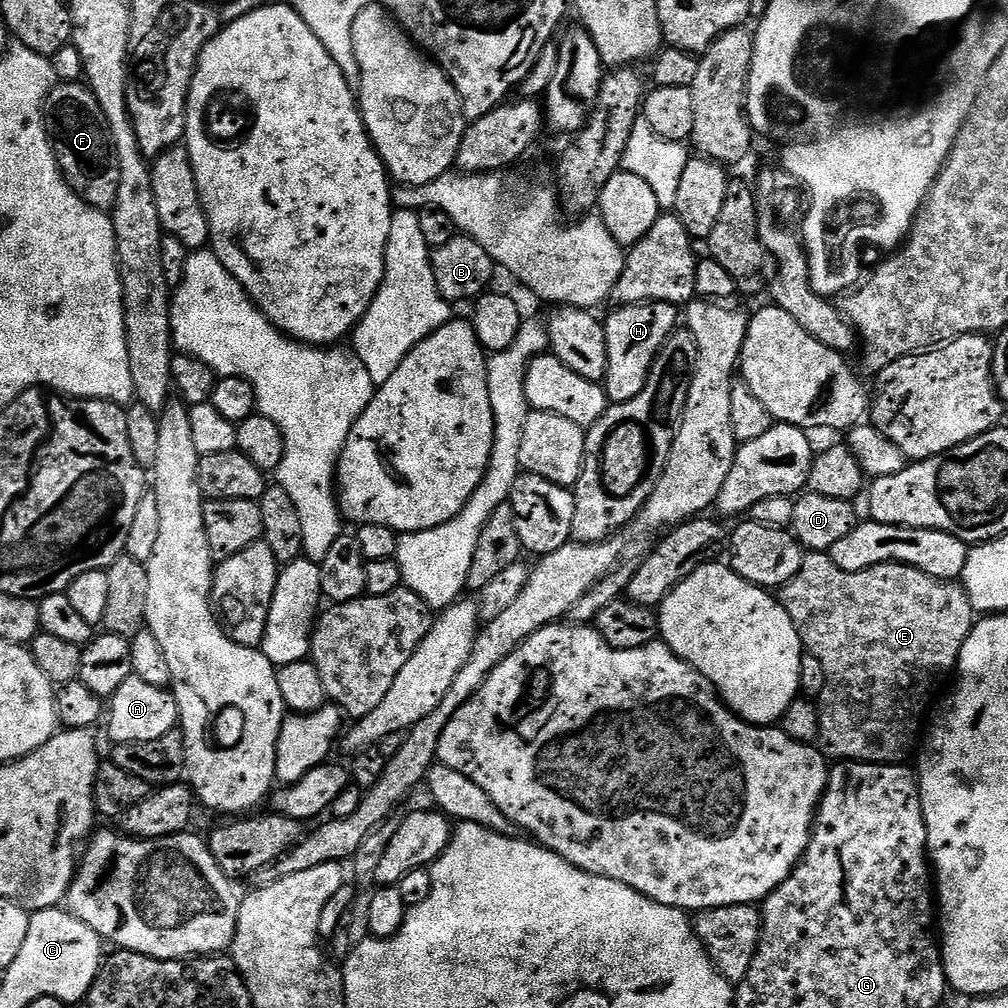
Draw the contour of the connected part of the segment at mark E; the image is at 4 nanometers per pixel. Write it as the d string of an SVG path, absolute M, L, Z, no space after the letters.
M808 552L798 574L794 574L794 578L790 578L790 582L786 582L784 587L779 589L778 599L786 610L786 614L790 614L790 618L794 622L800 635L800 641L804 643L805 653L818 658L818 662L822 662L822 670L826 670L828 675L826 686L818 698L820 705L820 739L818 744L825 757L837 756L835 759L840 762L859 762L862 764L904 764L907 761L907 756L912 752L912 747L915 744L917 747L918 737L922 732L920 719L923 718L924 711L927 710L928 703L931 702L932 695L936 692L936 687L948 675L949 679L955 673L962 646L972 632L974 609L970 598L964 593L963 583L939 580L909 564L879 564L873 568L851 572L837 566L827 552Z

